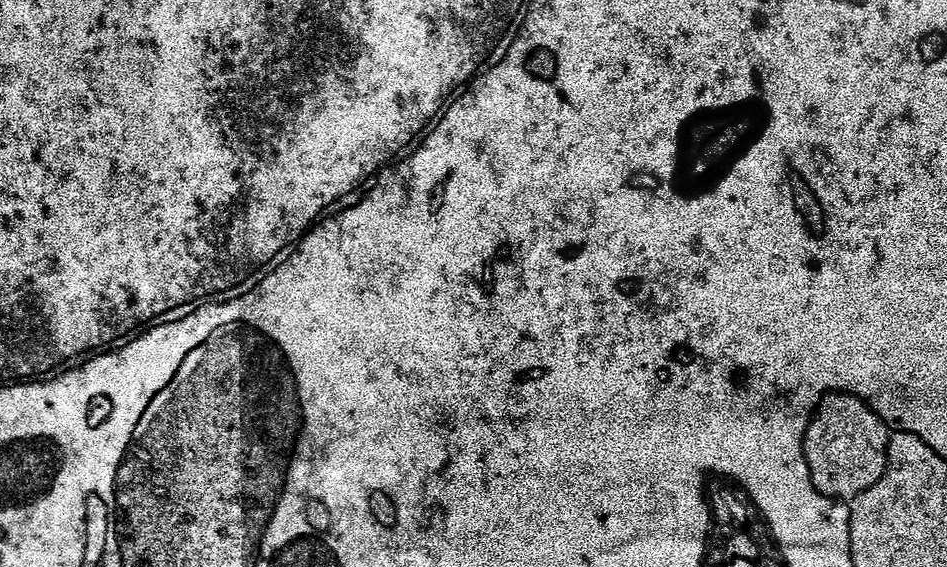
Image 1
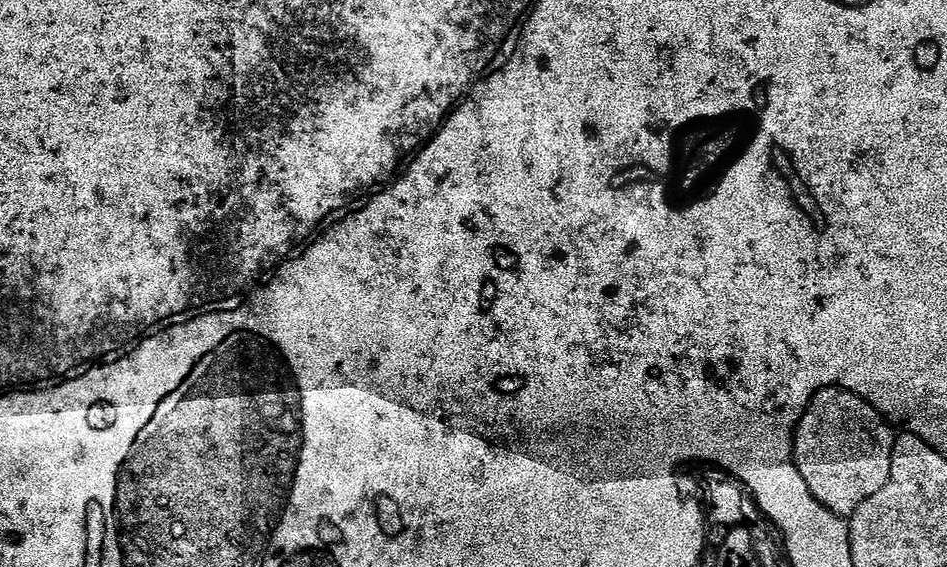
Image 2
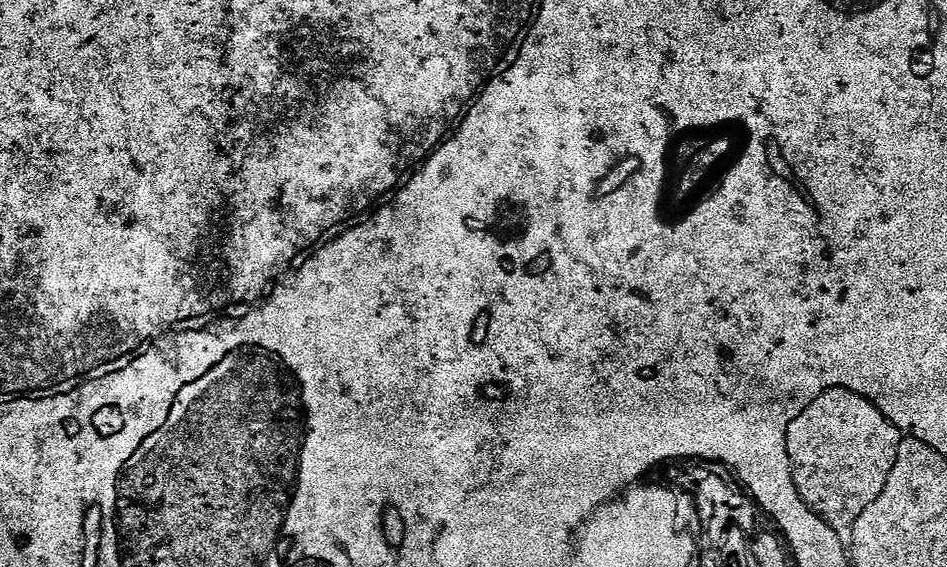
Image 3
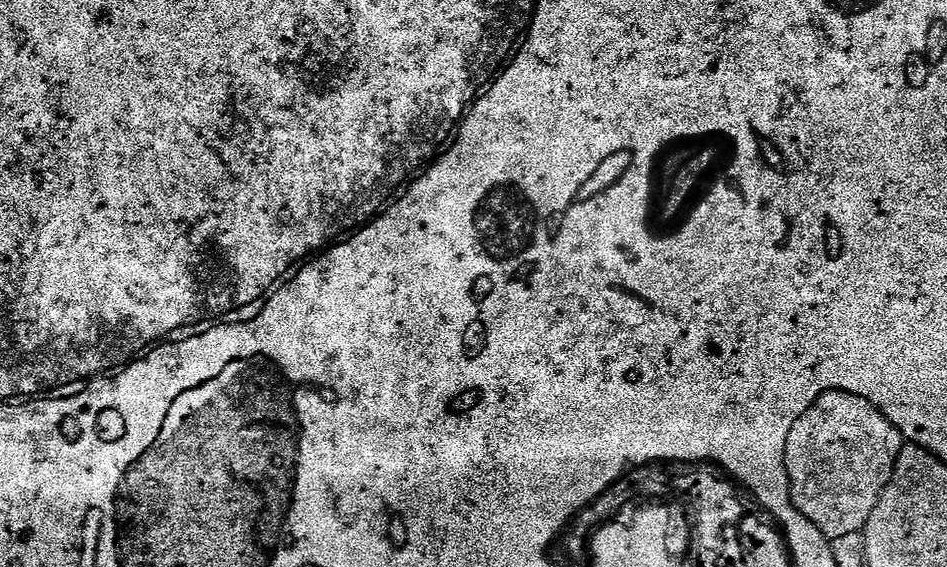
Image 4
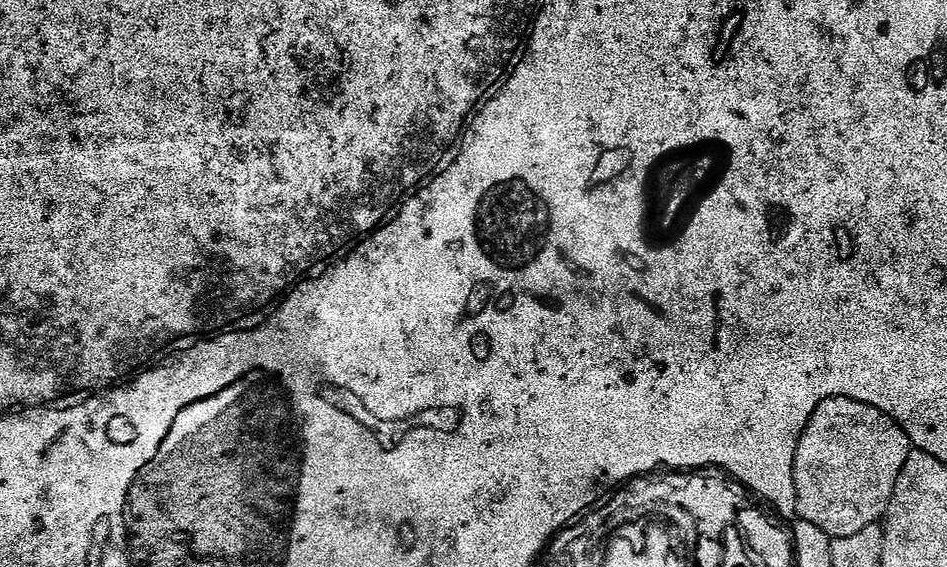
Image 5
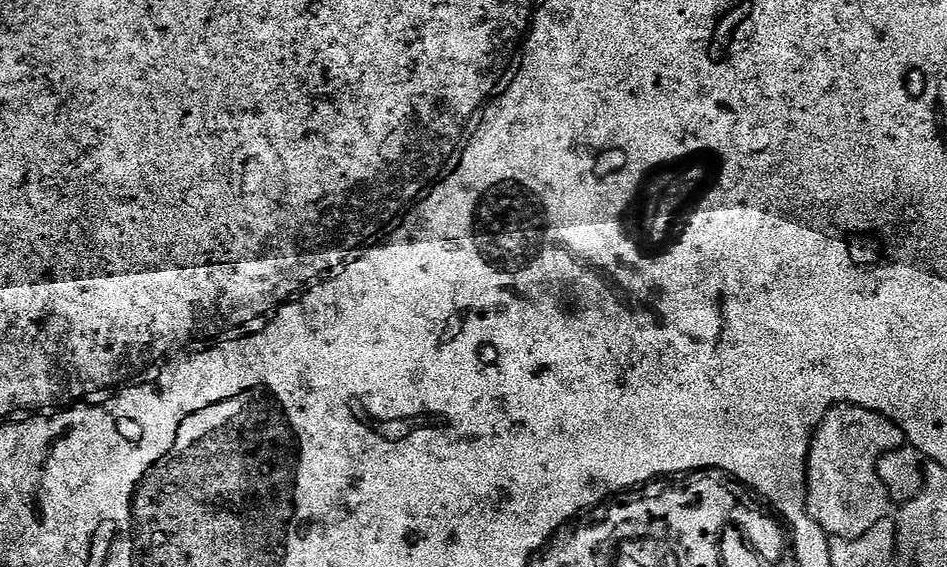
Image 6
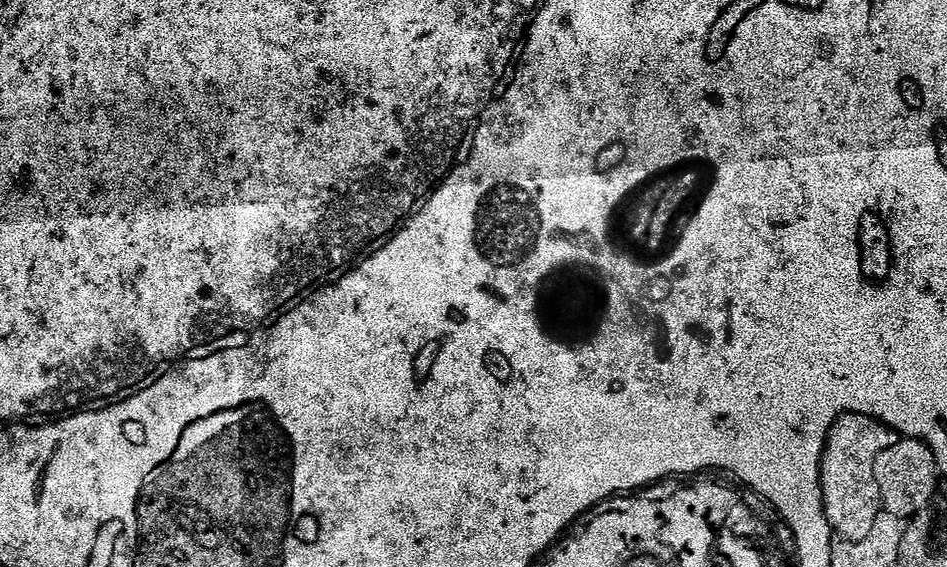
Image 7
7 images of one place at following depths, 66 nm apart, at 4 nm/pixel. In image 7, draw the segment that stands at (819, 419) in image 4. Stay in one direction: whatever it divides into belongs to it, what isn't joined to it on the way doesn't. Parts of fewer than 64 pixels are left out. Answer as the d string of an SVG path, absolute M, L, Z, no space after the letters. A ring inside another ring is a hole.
M847 412L834 422L824 447L820 481L824 513L839 539L864 540L866 534L874 530L874 522L882 511L878 482L874 482L874 458L878 458L882 450L890 450L897 438L893 428L872 416Z

